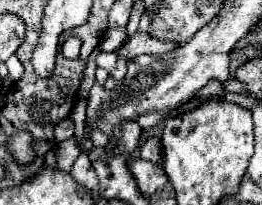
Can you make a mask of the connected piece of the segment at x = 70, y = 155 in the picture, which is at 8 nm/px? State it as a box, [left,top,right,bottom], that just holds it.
[55,138,81,174]

